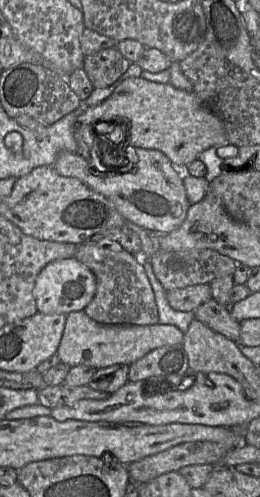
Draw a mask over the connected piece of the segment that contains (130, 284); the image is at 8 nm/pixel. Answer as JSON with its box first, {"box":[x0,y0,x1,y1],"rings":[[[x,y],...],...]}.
{"box":[74,241,159,325],"rings":[[[86,241],[77,246],[74,258],[89,268],[96,277],[96,293],[83,309],[92,320],[105,325],[159,324],[154,292],[140,257],[121,250],[98,246]]]}

